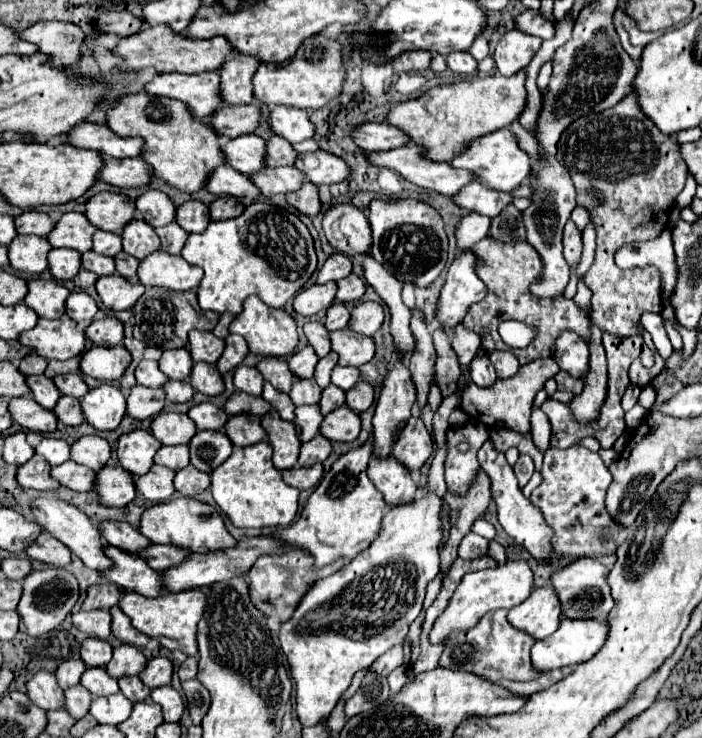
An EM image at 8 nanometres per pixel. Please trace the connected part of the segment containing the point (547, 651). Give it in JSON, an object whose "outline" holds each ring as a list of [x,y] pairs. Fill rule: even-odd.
{"outline":[[[564,618],[556,630],[556,634],[536,642],[532,648],[532,664],[536,670],[546,672],[546,670],[556,670],[564,666],[578,666],[586,660],[590,660],[606,642],[608,636],[608,624],[604,620],[588,618],[588,620],[570,620]]]}

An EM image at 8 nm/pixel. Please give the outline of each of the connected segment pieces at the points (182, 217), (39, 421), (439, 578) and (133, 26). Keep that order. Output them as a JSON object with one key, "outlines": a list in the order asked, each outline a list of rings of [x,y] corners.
{"outlines":[[[[188,200],[176,210],[176,222],[190,234],[194,232],[204,232],[206,226],[210,224],[210,214],[208,206],[198,202],[198,200]]],[[[28,396],[10,398],[8,410],[10,410],[12,420],[16,424],[20,424],[22,428],[30,430],[30,432],[46,434],[46,432],[54,432],[56,430],[56,416],[54,416],[54,412],[42,408],[36,402],[32,402],[32,398],[28,398]]],[[[440,572],[436,576],[436,578],[434,578],[434,580],[432,580],[428,584],[426,596],[423,602],[423,611],[426,611],[428,607],[431,606],[431,604],[439,594],[440,588],[442,587],[442,582],[446,576],[447,574],[442,574],[442,572]]],[[[104,12],[96,20],[96,28],[100,32],[114,32],[118,36],[130,36],[136,34],[142,28],[144,22],[140,22],[138,16],[132,16],[130,12]]]]}

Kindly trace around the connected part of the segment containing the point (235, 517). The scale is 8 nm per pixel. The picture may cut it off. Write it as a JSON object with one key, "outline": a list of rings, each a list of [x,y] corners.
{"outline":[[[258,442],[248,448],[234,448],[232,458],[212,472],[210,490],[214,502],[238,528],[288,526],[298,512],[300,490],[282,482],[282,474],[272,466],[270,456],[272,446],[268,442]]]}

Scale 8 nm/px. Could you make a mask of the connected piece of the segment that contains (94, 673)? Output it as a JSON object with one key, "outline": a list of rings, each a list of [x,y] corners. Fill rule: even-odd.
{"outline":[[[86,668],[80,684],[92,692],[92,696],[110,696],[118,692],[118,680],[110,678],[104,668]]]}

